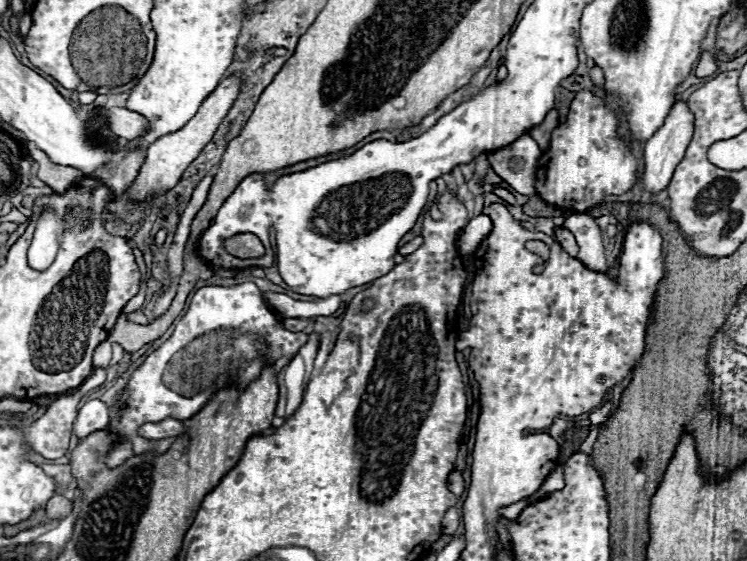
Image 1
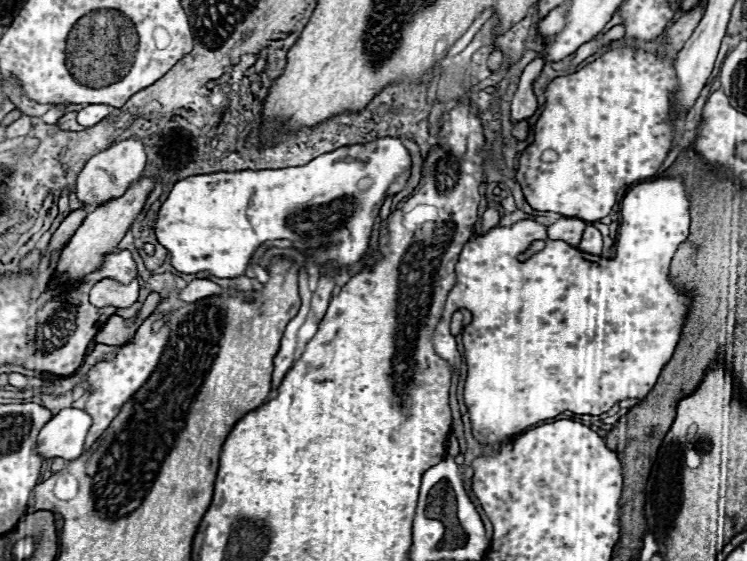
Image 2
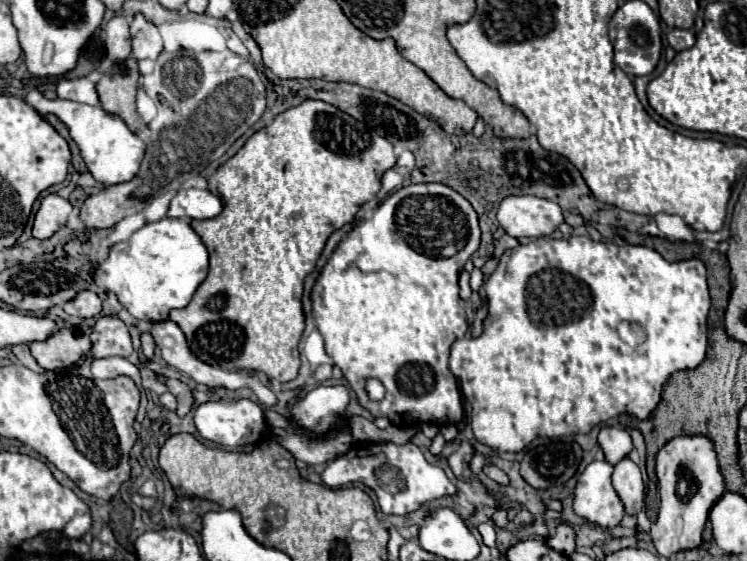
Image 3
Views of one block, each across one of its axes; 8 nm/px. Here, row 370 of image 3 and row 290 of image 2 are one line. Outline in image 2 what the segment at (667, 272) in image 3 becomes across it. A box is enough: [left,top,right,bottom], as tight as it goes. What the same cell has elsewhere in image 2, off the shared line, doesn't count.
[444,178,690,450]

